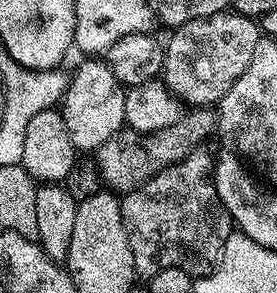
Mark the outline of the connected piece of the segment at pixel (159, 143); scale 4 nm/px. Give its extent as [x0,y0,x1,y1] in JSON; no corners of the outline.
[95,107,217,194]

